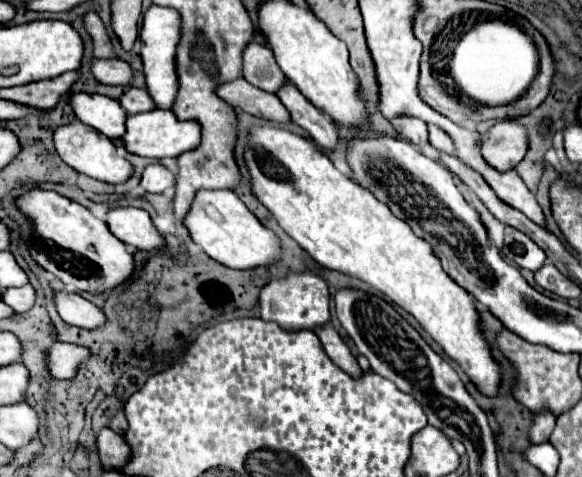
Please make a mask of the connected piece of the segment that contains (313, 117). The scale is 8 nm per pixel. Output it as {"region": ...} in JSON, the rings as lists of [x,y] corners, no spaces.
{"region":[[[289,82],[289,86],[281,88],[277,92],[277,96],[289,110],[293,122],[299,124],[303,130],[307,130],[311,134],[311,138],[315,140],[315,144],[319,144],[321,148],[327,148],[327,150],[337,148],[337,144],[339,144],[337,126],[325,114],[321,114],[321,110],[317,110],[291,82]]]}

